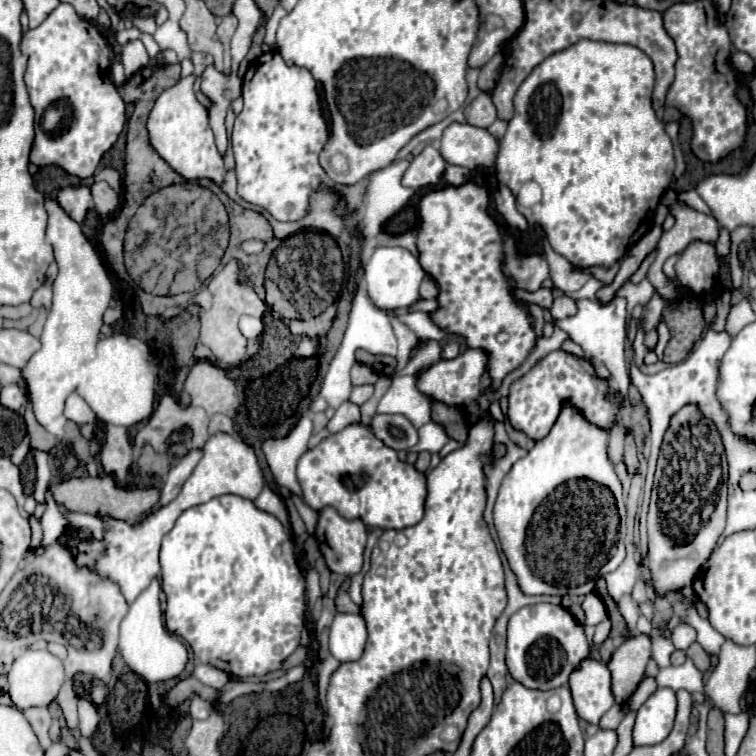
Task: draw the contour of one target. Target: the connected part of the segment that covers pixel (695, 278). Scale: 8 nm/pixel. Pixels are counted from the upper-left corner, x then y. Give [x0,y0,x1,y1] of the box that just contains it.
[674,240,720,292]

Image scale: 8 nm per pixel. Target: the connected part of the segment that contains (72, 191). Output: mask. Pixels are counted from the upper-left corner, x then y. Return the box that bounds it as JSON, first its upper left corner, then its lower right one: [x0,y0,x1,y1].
[58,186,92,220]

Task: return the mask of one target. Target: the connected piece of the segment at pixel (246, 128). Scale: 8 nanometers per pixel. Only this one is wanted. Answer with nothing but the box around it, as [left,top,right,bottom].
[232,50,330,220]

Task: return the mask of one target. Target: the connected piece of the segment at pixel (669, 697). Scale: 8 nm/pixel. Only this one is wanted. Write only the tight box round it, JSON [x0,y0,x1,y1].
[634,688,676,744]

